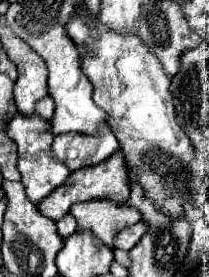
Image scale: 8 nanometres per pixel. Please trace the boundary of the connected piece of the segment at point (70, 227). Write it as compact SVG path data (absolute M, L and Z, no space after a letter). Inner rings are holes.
M66 215L66 219L60 219L60 221L56 223L56 227L58 227L58 235L60 235L62 239L68 239L70 235L76 233L76 221L72 219L72 215Z

